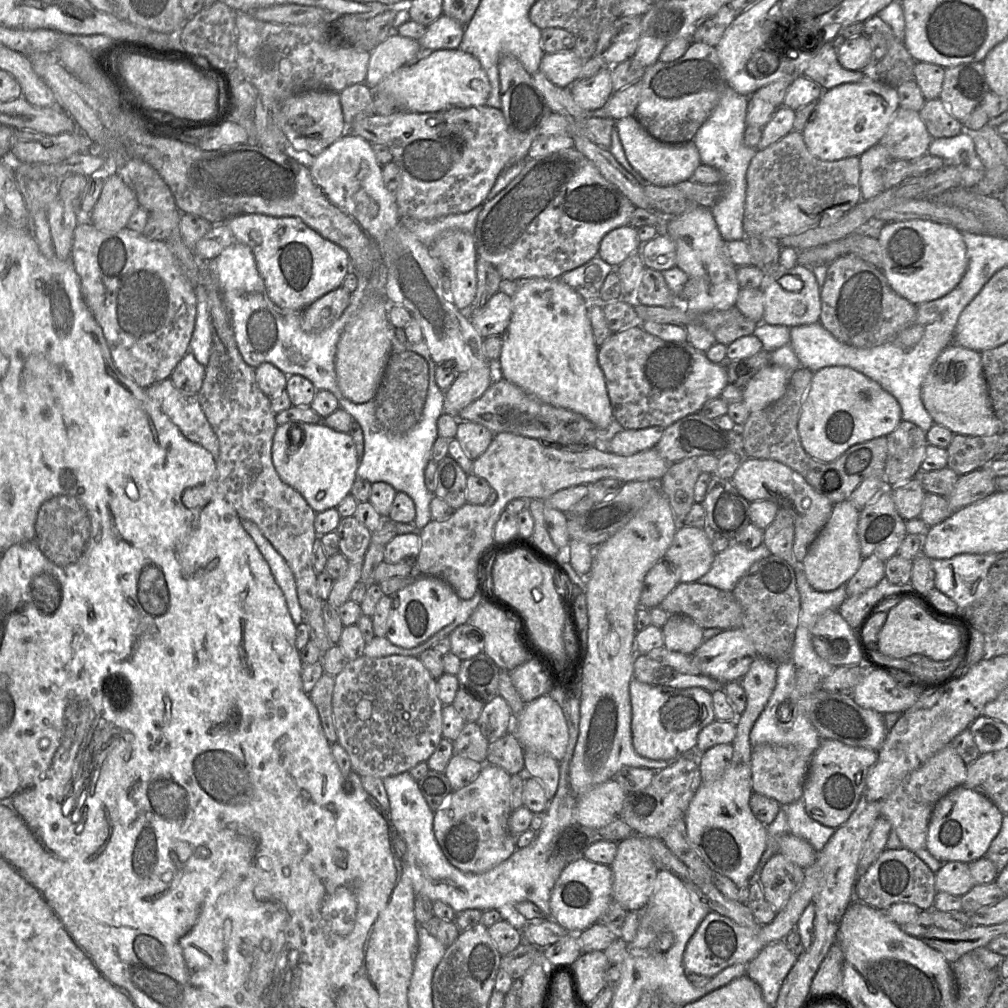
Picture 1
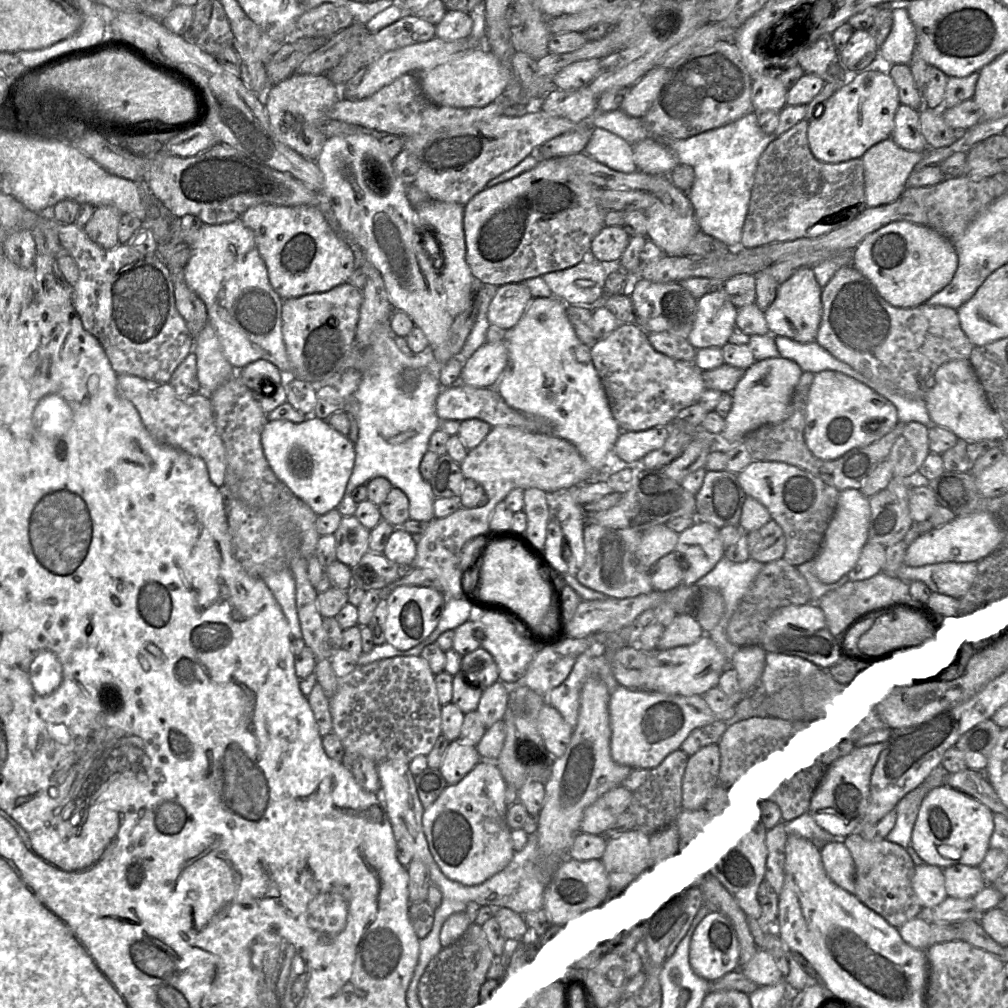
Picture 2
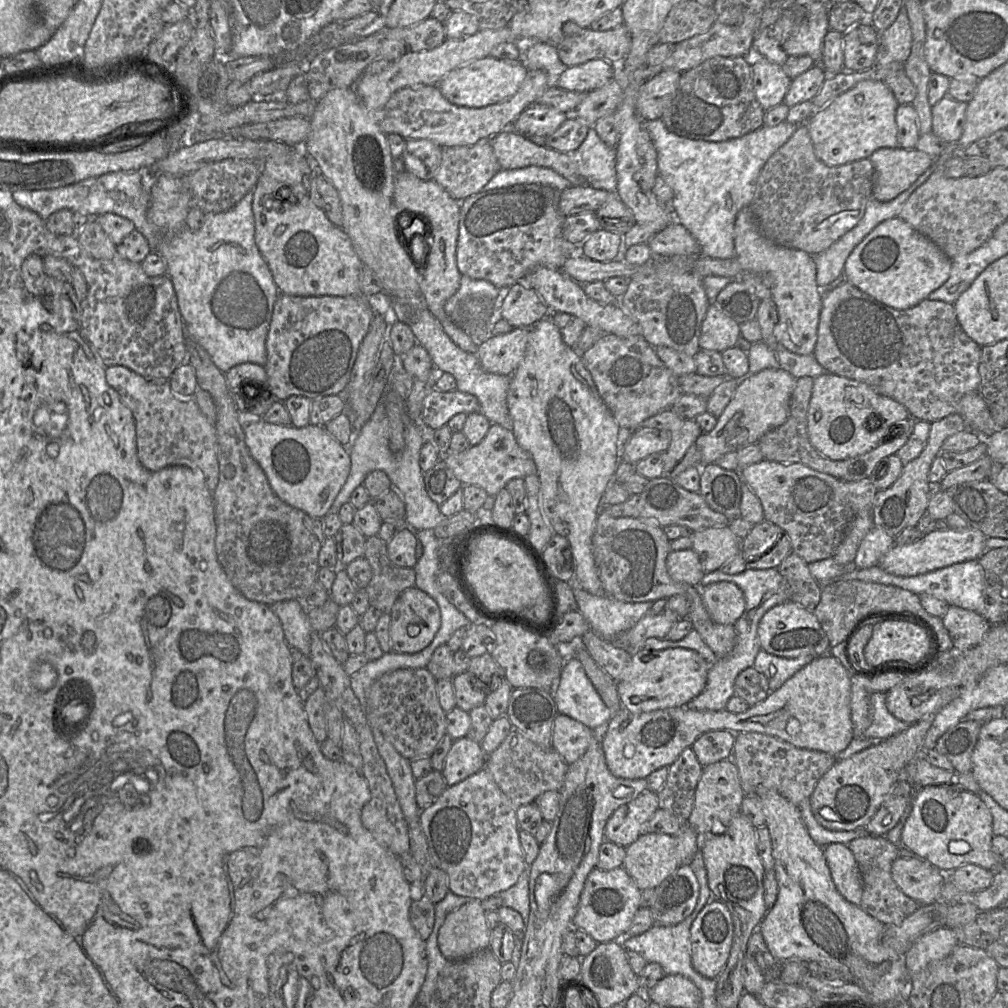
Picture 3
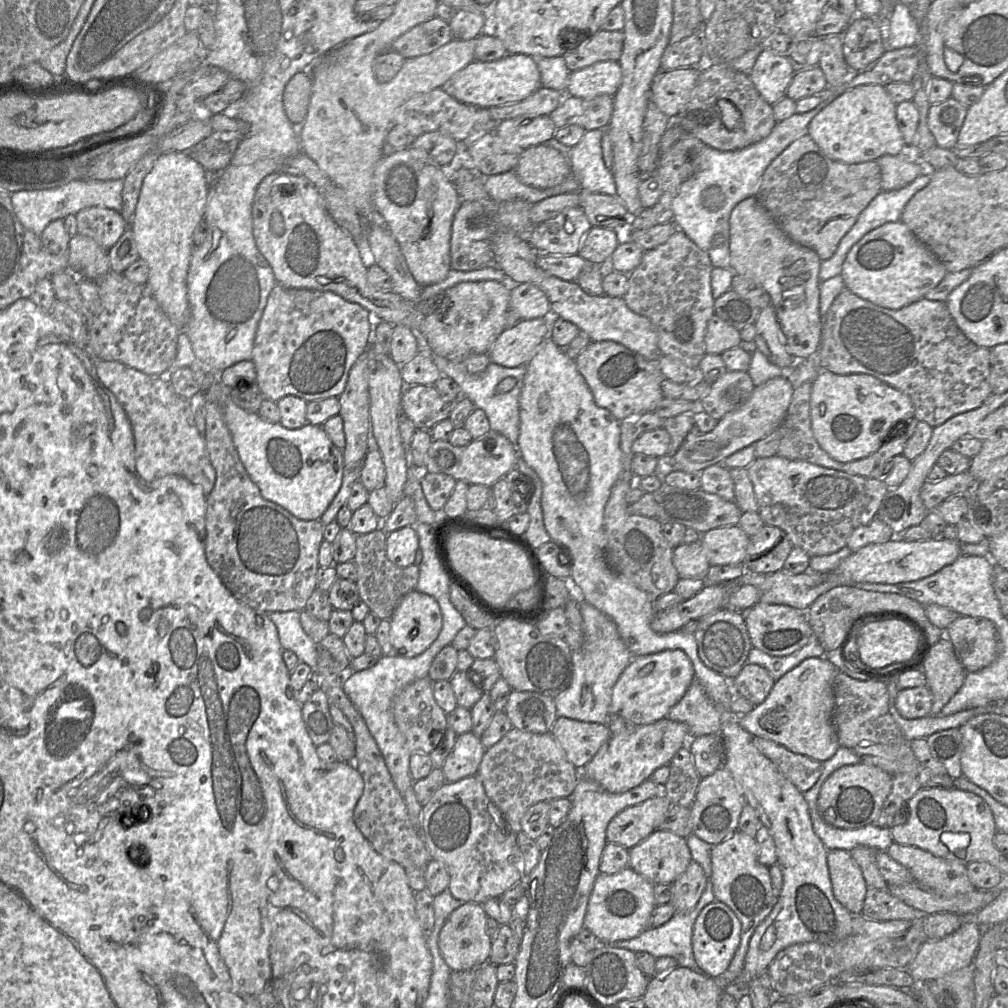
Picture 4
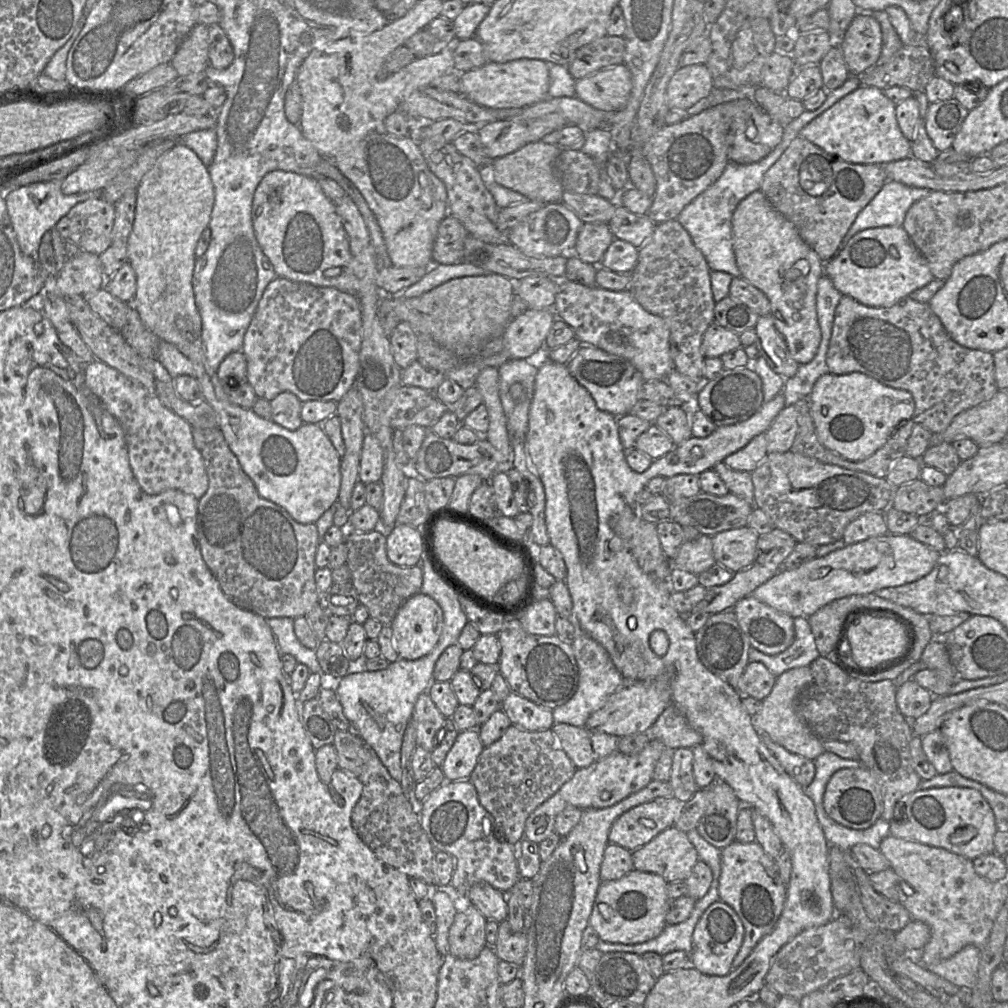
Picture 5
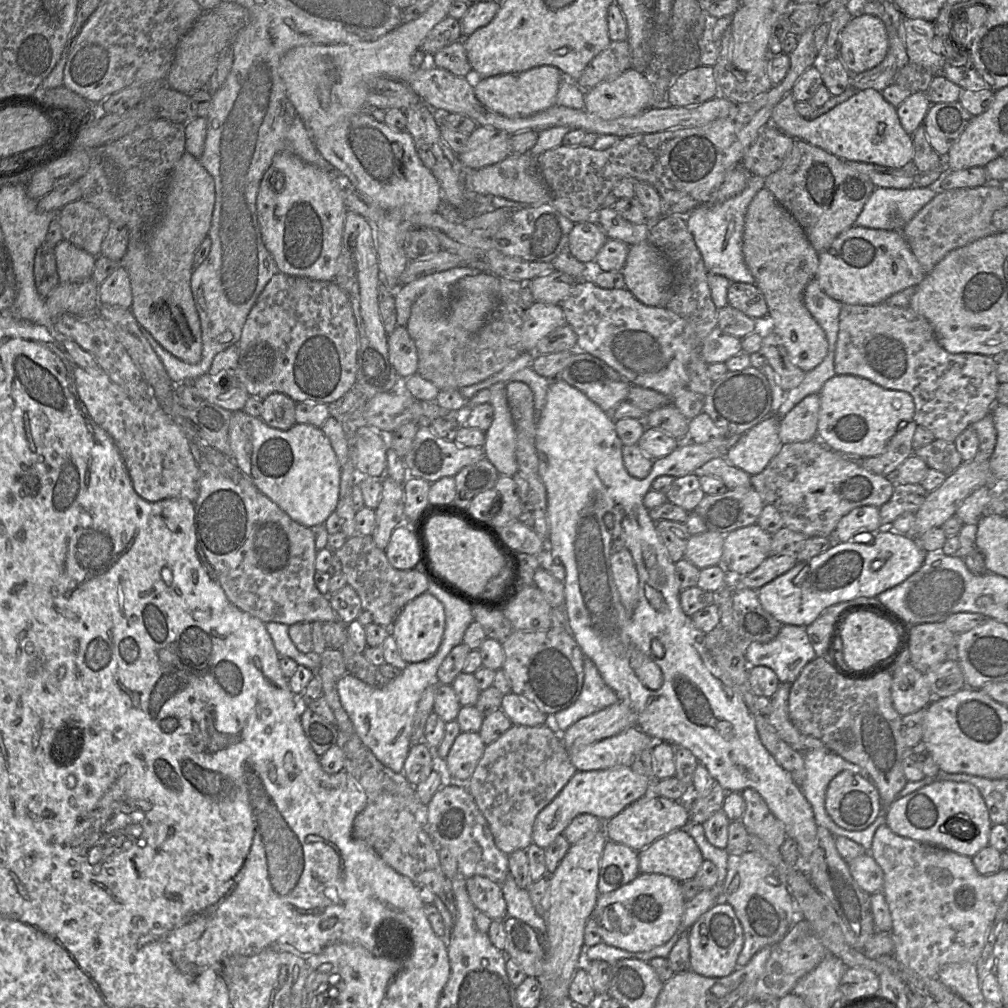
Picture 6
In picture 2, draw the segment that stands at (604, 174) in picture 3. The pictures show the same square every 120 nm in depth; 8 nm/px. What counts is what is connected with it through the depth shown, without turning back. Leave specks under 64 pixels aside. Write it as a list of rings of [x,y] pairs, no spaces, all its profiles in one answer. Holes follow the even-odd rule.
[[[593,127],[585,154],[611,170],[634,173],[637,170],[633,160],[632,145],[619,136],[599,127]]]

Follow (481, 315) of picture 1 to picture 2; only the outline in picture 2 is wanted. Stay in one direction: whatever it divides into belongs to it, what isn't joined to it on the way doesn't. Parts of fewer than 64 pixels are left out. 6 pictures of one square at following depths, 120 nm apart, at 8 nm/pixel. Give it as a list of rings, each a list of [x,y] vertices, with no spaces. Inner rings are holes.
[[[524,282],[497,287],[488,308],[490,325],[509,332],[521,319],[532,299],[531,292]]]

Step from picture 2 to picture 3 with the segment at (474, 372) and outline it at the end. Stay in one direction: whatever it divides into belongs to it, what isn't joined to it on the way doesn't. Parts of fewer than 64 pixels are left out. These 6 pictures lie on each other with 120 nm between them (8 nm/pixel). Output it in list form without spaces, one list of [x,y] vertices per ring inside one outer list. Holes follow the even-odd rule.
[[[513,328],[505,334],[490,336],[478,346],[476,356],[489,373],[511,376],[526,352],[529,328]]]

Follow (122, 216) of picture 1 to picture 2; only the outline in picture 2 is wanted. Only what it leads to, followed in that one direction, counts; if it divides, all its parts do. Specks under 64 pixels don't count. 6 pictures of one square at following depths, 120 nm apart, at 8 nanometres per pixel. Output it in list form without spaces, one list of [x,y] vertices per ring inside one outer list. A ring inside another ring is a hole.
[[[112,205],[95,207],[91,218],[83,226],[88,237],[105,249],[115,247],[118,241],[118,227],[122,213]]]

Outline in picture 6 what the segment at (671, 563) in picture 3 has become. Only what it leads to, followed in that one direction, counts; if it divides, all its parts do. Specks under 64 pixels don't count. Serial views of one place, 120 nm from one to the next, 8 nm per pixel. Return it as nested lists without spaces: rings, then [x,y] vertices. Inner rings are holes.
[[[707,530],[691,535],[685,550],[685,559],[700,570],[706,567],[722,565],[725,535]]]

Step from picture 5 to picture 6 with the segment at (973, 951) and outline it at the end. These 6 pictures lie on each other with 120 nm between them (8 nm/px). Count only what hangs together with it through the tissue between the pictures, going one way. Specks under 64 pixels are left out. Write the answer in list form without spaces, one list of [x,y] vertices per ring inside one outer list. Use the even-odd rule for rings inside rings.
[[[976,963],[947,964],[941,968],[937,978],[968,1003],[985,1001]]]

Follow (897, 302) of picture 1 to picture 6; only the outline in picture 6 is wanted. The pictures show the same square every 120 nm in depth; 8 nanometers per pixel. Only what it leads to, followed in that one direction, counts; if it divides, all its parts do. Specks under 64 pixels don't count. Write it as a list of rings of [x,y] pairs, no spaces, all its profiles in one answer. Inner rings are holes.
[[[881,303],[871,306],[843,305],[839,316],[834,370],[838,375],[855,375],[891,390],[909,393],[914,400],[913,421],[932,432],[935,439],[954,442],[971,424],[991,413],[997,401],[998,357],[973,353],[952,354],[938,343],[931,324],[911,308]]]

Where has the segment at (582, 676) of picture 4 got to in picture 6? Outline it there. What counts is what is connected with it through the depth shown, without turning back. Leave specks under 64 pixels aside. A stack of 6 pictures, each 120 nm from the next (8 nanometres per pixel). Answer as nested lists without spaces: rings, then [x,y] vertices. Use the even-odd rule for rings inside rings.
[[[584,657],[584,683],[578,698],[567,709],[548,715],[545,725],[555,733],[563,733],[578,720],[618,701],[618,695],[604,682],[595,664]]]

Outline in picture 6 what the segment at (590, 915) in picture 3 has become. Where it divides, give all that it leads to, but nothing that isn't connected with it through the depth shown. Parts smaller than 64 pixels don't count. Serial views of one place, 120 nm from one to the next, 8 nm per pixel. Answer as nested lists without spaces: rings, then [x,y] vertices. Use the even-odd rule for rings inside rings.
[[[639,873],[630,883],[599,895],[592,918],[602,942],[629,952],[645,952],[663,945],[681,929],[685,902],[679,881],[662,874]]]

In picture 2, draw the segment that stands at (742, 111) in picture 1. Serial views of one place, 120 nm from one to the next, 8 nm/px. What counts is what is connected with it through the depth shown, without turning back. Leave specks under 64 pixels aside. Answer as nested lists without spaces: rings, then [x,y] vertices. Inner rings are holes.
[[[751,112],[727,125],[663,143],[675,153],[679,164],[694,169],[694,181],[686,194],[694,208],[700,231],[720,240],[730,249],[740,247],[758,160],[775,138],[774,134],[760,129],[757,113]]]

